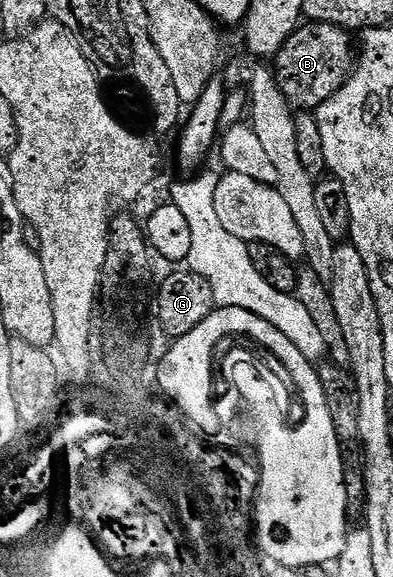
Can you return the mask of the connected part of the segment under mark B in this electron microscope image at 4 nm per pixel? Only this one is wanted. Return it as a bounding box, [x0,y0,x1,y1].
[272,23,356,110]

